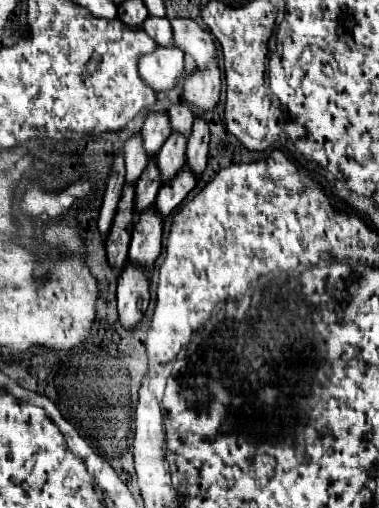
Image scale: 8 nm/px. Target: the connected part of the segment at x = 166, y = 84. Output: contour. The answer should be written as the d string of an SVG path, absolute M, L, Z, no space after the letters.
M157 46L153 54L139 58L139 74L155 92L173 88L175 82L185 76L183 52L175 46Z

